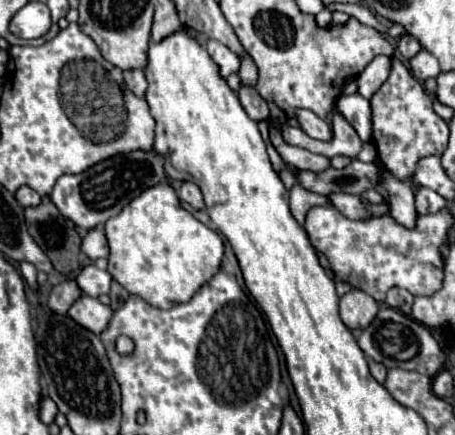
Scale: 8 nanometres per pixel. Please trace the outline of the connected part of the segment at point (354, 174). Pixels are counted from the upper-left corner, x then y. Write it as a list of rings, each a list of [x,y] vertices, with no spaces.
[[[353,160],[347,168],[335,170],[327,168],[319,174],[315,172],[299,172],[301,186],[317,192],[317,194],[331,194],[331,192],[349,192],[349,194],[361,194],[369,188],[373,188],[379,182],[379,168],[377,164],[365,164],[361,160]]]

